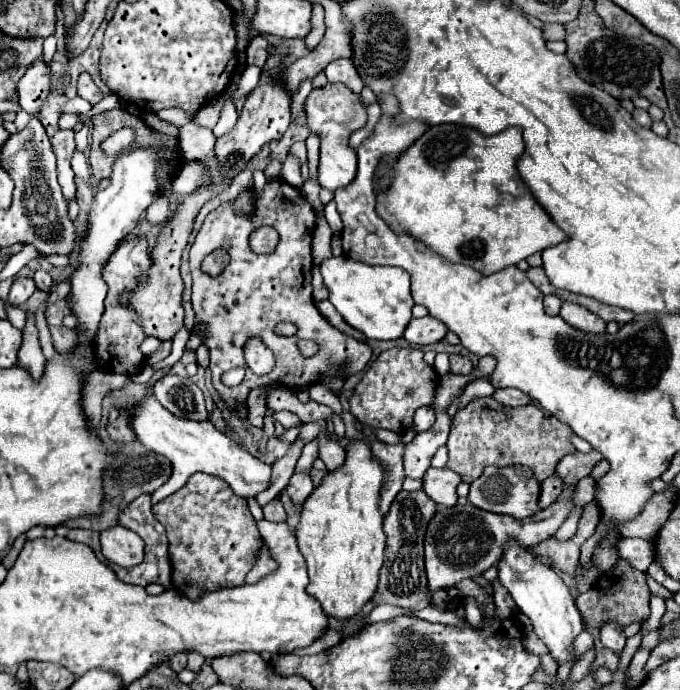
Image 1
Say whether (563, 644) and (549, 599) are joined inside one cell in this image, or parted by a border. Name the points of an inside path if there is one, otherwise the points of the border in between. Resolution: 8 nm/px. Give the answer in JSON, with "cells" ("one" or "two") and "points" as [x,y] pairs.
{"cells":"one","points":[[559,623]]}

